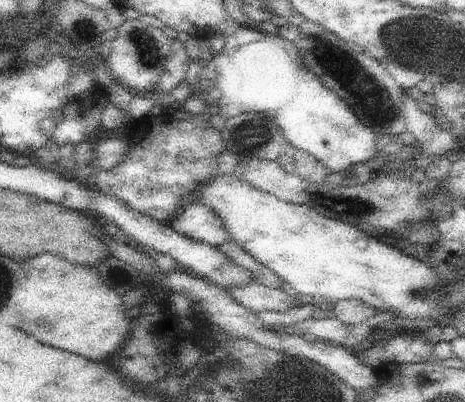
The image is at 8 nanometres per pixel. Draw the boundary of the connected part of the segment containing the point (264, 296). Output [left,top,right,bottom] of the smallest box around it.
[226,281,304,313]

